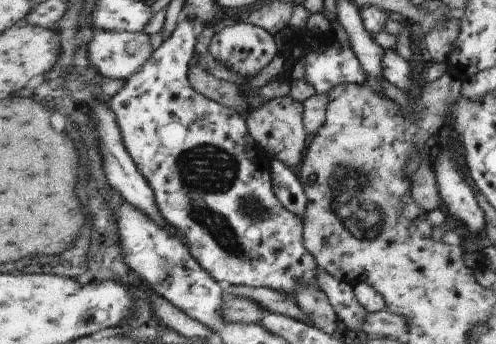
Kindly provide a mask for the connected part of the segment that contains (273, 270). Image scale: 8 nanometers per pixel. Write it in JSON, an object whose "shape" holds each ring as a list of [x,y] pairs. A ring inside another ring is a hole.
{"shape":[[[180,17],[178,19],[176,29],[174,30],[174,32],[172,32],[172,35],[169,38],[166,38],[166,40],[162,41],[162,43],[158,48],[152,50],[152,52],[147,56],[147,61],[143,62],[141,64],[141,67],[136,72],[134,72],[134,74],[131,74],[130,76],[127,76],[125,79],[123,79],[122,87],[108,99],[107,105],[109,106],[109,109],[113,112],[113,116],[115,117],[115,121],[119,130],[119,135],[121,136],[121,141],[125,146],[126,152],[130,155],[130,158],[134,161],[135,167],[138,169],[138,172],[142,175],[142,178],[146,181],[146,184],[150,187],[150,190],[152,190],[153,199],[156,208],[158,209],[158,212],[161,214],[162,220],[164,220],[164,222],[166,222],[166,224],[168,224],[168,226],[170,226],[172,229],[175,229],[178,233],[181,233],[183,235],[182,240],[188,247],[189,253],[192,255],[192,258],[194,258],[194,260],[210,276],[212,276],[214,280],[217,280],[223,286],[244,285],[249,287],[268,287],[269,289],[274,289],[275,291],[283,292],[285,295],[288,295],[293,298],[292,294],[295,292],[295,287],[299,283],[301,283],[302,285],[316,286],[317,274],[320,273],[321,270],[317,266],[314,257],[304,248],[301,233],[303,227],[302,221],[295,214],[292,214],[292,212],[288,212],[288,210],[286,210],[286,208],[284,208],[284,206],[282,206],[282,204],[279,203],[279,200],[276,198],[276,195],[272,190],[272,183],[270,180],[269,169],[266,166],[266,163],[258,164],[258,152],[256,152],[256,143],[253,142],[253,138],[249,135],[248,129],[246,128],[245,125],[245,120],[234,109],[219,105],[217,102],[214,102],[213,100],[210,100],[209,98],[206,98],[201,94],[198,94],[188,84],[187,74],[190,67],[188,61],[190,60],[190,58],[192,58],[192,50],[194,48],[194,44],[196,43],[197,39],[197,31],[198,26],[195,22],[190,21],[188,18]]]}

